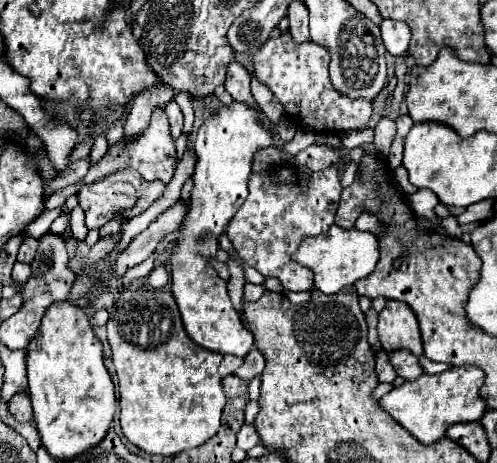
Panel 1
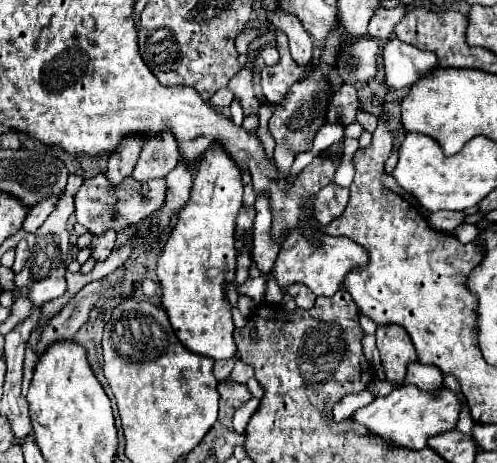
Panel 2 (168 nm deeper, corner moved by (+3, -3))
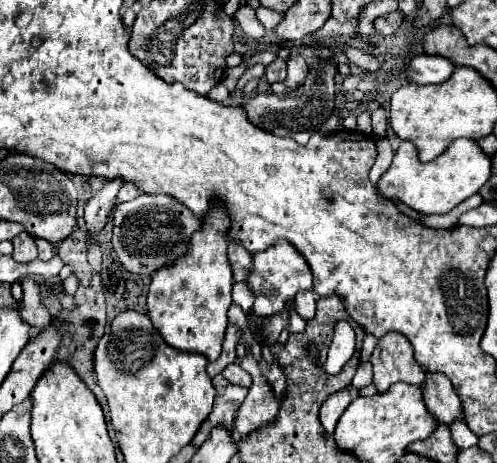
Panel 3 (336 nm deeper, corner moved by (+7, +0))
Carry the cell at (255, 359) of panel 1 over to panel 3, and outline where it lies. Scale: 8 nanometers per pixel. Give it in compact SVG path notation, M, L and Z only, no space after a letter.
M235 363L227 365L225 371L223 371L223 375L225 375L225 379L227 379L229 383L233 383L233 385L251 387L251 375L249 375L241 365L235 365Z

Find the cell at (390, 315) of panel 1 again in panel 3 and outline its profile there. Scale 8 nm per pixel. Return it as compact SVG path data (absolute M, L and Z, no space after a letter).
M389 331L377 341L369 361L373 363L373 383L379 393L387 391L399 381L421 385L425 379L425 371L413 357L413 347L409 345L407 337L397 331Z

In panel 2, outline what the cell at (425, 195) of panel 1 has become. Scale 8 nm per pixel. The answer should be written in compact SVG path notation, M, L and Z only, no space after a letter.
M441 210L441 212L429 212L427 222L441 230L441 232L453 232L457 226L461 226L465 222L465 212L449 212L449 210Z

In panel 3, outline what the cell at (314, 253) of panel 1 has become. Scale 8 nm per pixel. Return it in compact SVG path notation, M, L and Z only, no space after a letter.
M285 239L277 241L273 247L255 253L253 255L253 271L249 275L249 287L255 293L255 305L253 311L257 317L269 317L269 315L277 315L283 309L285 299L295 297L297 291L303 289L313 289L313 275L311 275L311 267L305 261L305 257Z

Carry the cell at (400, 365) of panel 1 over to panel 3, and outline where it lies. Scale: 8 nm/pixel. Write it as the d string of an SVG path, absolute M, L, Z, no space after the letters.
M429 373L423 385L423 399L427 409L437 417L439 423L453 423L453 419L461 419L461 401L451 385L451 381L443 373Z

